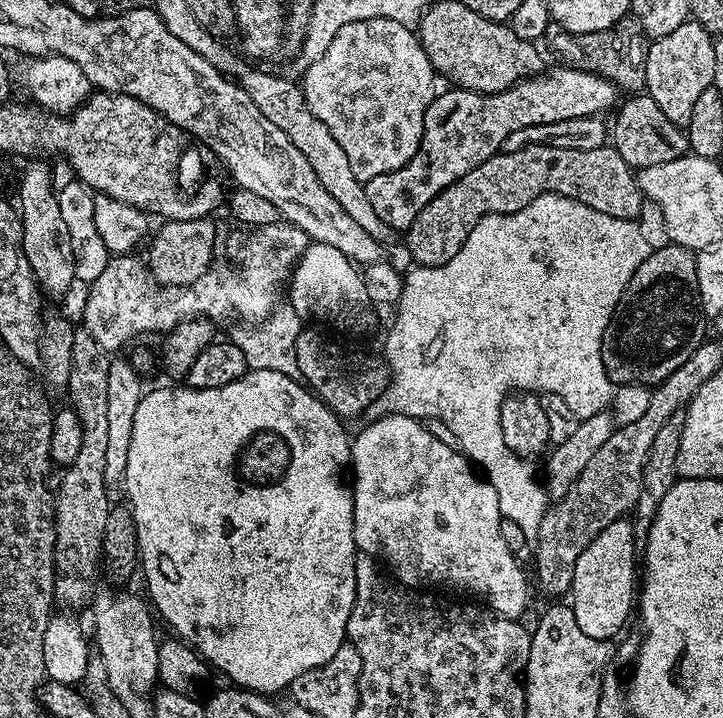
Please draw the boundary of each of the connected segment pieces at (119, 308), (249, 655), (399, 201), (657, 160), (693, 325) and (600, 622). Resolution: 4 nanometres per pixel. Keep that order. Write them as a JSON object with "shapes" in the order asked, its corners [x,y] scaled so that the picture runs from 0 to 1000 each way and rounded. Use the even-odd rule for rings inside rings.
{"shapes":[[[[391,304],[373,315],[355,318],[347,326],[350,329],[344,327],[340,334],[337,357],[325,370],[315,365],[300,366],[289,373],[285,382],[279,382],[279,387],[274,387],[266,396],[254,397],[253,401],[231,401],[217,396],[203,366],[195,358],[192,362],[188,354],[156,355],[149,364],[147,376],[141,376],[141,382],[136,382],[136,387],[130,387],[130,393],[120,397],[122,414],[116,418],[113,455],[124,465],[130,465],[141,487],[160,493],[176,474],[183,474],[198,462],[231,465],[246,455],[253,446],[286,443],[295,448],[303,446],[361,448],[369,444],[389,422],[387,411],[391,407],[394,411],[404,389],[404,379],[409,375],[409,368],[425,348],[429,336],[422,323],[412,320],[412,315],[398,311]]],[[[351,514],[339,518],[335,526],[318,532],[313,538],[300,540],[263,540],[250,538],[250,540],[216,540],[201,545],[199,553],[191,560],[191,572],[185,577],[185,604],[180,613],[180,634],[174,636],[174,655],[169,678],[177,692],[174,701],[183,709],[183,720],[188,728],[188,759],[194,767],[192,790],[199,797],[199,808],[205,812],[205,830],[209,845],[238,872],[243,880],[242,884],[253,891],[256,897],[264,900],[275,908],[295,932],[299,930],[310,942],[317,942],[320,951],[325,957],[336,958],[346,964],[361,967],[378,967],[397,960],[412,944],[412,939],[423,939],[423,933],[430,930],[444,930],[479,894],[481,883],[481,862],[484,850],[490,844],[492,831],[492,806],[490,805],[490,788],[495,765],[490,755],[490,705],[487,703],[487,687],[483,675],[479,673],[479,653],[484,646],[484,607],[476,603],[472,581],[459,572],[458,567],[450,558],[444,557],[436,546],[427,543],[414,528],[401,525],[396,521],[385,519],[382,515]]],[[[768,93],[719,111],[694,128],[649,128],[625,120],[621,128],[604,131],[586,160],[584,198],[573,220],[562,231],[539,237],[539,242],[523,242],[523,248],[503,252],[506,276],[512,276],[523,304],[545,320],[562,320],[617,259],[693,210],[711,181],[783,170],[783,164],[830,162],[853,149],[855,124],[838,109],[798,95]]],[[[874,131],[864,139],[869,141],[864,145],[862,141],[851,157],[852,169],[845,169],[844,201],[855,209],[855,214],[860,214],[863,224],[876,237],[910,231],[916,226],[932,226],[932,220],[945,217],[953,210],[947,180],[927,170],[927,164],[916,159],[905,136],[893,131]]],[[[928,337],[903,344],[902,351],[877,376],[877,387],[866,398],[866,404],[858,416],[858,425],[852,436],[846,439],[846,447],[833,471],[833,510],[838,521],[846,528],[848,536],[860,535],[893,535],[906,538],[914,535],[923,524],[932,521],[960,487],[974,478],[976,442],[974,430],[968,426],[968,411],[965,409],[965,370],[963,369],[963,351],[956,345],[945,345]]],[[[852,723],[811,760],[795,783],[794,805],[787,819],[788,845],[805,883],[828,891],[851,890],[848,887],[864,872],[873,850],[874,854],[877,850],[881,788],[882,753],[873,723]]]]}

